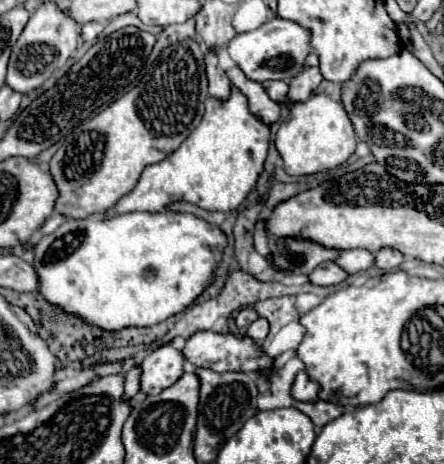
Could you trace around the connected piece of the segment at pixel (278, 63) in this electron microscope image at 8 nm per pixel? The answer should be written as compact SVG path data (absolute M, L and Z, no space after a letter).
M276 17L254 31L236 35L228 43L228 53L238 63L238 67L246 73L246 77L250 77L258 83L264 83L270 79L290 83L298 73L302 73L306 69L304 57L308 57L308 53L312 51L308 45L308 37L310 37L310 33L302 25Z

